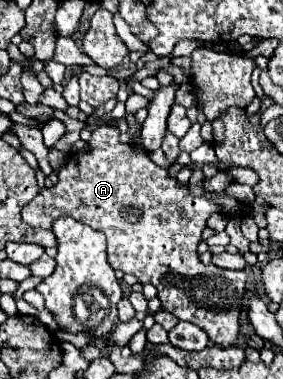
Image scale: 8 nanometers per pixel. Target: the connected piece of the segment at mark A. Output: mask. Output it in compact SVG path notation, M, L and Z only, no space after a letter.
M101 126L93 132L89 150L67 156L67 162L59 168L59 182L53 188L43 188L21 216L35 228L51 228L59 216L73 216L101 230L107 236L107 256L113 270L133 274L141 284L153 284L163 310L203 328L213 344L231 346L239 336L239 312L247 274L243 270L205 266L197 254L199 236L211 214L241 218L249 214L249 204L241 204L225 194L231 182L231 174L217 172L203 180L205 192L215 192L217 196L193 196L189 186L179 184L175 176L155 166L145 148L123 144L117 128Z

